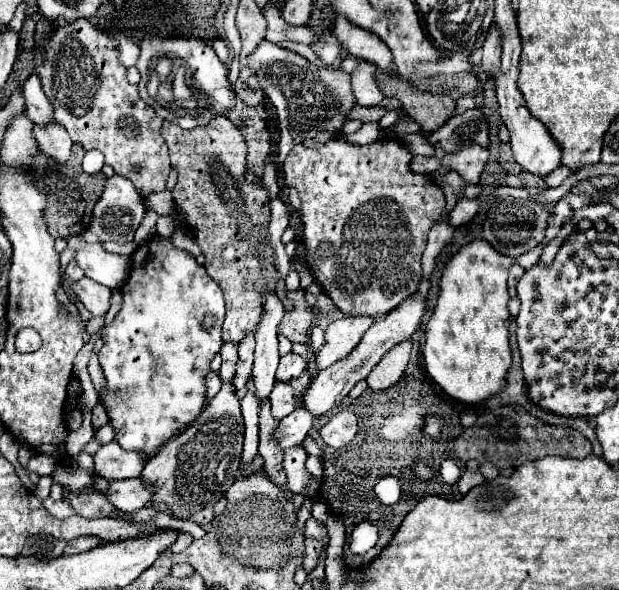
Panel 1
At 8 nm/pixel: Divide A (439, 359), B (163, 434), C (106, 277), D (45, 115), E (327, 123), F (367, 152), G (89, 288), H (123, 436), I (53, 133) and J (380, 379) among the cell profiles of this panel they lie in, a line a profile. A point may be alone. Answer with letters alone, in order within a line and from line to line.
A
B H
C
D
E
F
G
I
J

